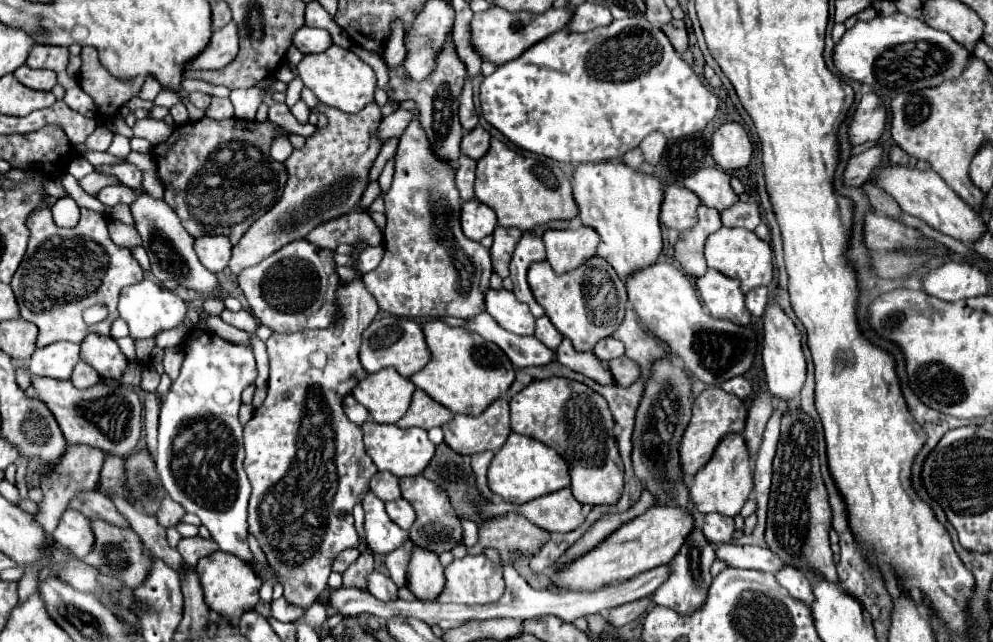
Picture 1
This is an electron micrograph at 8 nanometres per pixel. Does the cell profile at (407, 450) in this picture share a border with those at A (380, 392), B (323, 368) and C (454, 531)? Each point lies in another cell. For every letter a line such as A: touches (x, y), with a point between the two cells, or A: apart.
A: touches (381, 423)
B: touches (366, 451)
C: touches (410, 476)

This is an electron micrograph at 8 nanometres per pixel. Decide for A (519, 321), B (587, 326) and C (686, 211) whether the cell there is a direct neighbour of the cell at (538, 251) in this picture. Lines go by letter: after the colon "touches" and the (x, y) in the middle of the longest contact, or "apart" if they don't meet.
A: touches (526, 304)
B: touches (530, 287)
C: apart

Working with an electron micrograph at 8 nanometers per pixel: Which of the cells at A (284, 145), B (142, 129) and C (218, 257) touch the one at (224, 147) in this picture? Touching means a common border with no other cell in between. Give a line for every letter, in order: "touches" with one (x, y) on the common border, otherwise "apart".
A: touches (270, 147)
B: touches (166, 139)
C: touches (217, 234)

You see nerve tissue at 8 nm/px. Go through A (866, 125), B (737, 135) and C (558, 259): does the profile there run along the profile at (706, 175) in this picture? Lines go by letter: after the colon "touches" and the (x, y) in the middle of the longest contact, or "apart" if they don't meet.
A: apart
B: touches (723, 169)
C: apart

